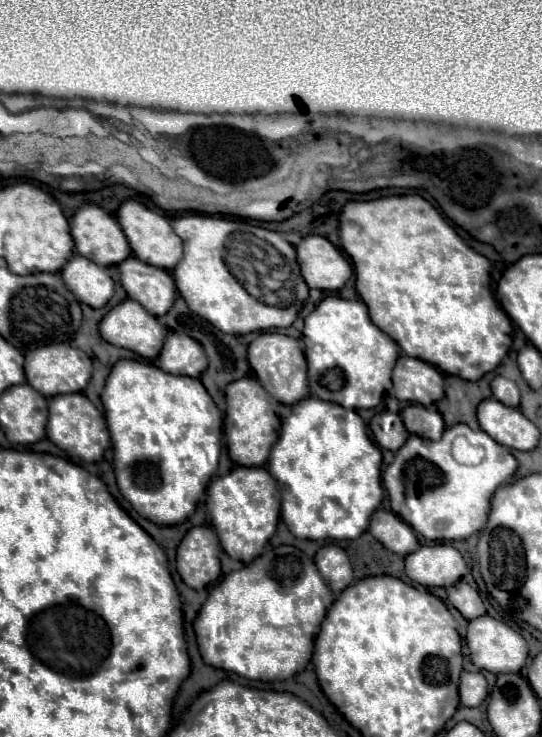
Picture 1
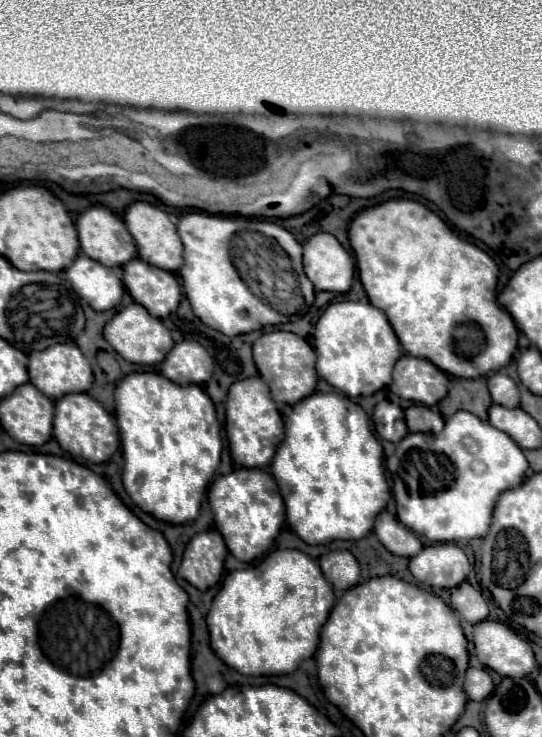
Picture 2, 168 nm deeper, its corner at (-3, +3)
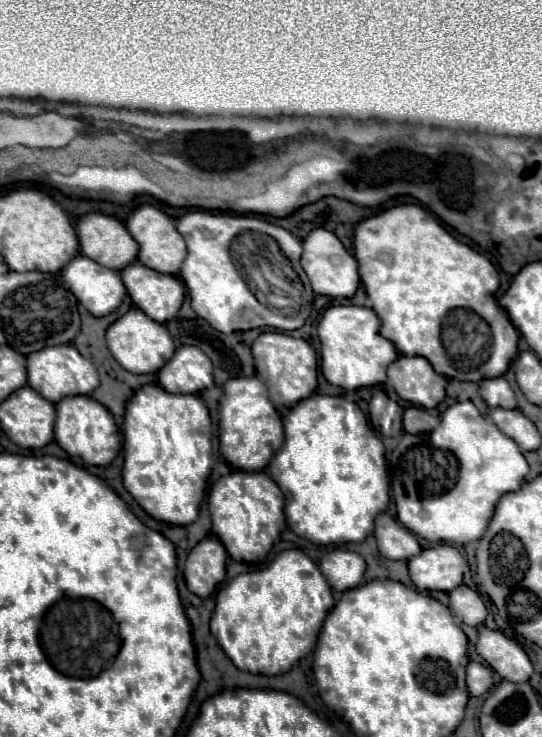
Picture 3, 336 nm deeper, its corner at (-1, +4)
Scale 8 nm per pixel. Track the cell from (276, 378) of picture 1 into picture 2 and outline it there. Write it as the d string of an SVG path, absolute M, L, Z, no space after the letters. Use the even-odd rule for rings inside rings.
M270 332L270 334L262 334L256 342L254 342L254 362L256 368L260 372L260 378L270 386L272 390L272 398L276 402L284 402L284 404L296 404L302 398L314 394L316 390L316 354L312 350L312 346L292 334L292 332Z

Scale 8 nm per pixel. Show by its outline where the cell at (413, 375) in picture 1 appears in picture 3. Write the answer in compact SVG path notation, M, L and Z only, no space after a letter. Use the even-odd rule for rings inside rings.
M400 355L394 363L390 363L390 367L387 369L387 382L394 387L394 391L400 399L410 401L412 405L420 405L424 409L434 409L446 395L444 389L446 389L448 379L438 375L426 359L422 359L418 355L414 355L414 357Z

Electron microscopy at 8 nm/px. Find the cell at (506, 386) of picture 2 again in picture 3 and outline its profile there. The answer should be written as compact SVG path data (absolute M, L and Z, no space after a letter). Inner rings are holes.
M494 377L494 379L482 379L480 381L480 395L488 403L490 409L494 407L506 407L514 409L516 407L516 397L512 387L504 377Z

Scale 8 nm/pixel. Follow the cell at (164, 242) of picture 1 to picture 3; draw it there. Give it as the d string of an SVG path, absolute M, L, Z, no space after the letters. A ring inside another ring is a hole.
M142 205L128 217L126 229L140 245L140 251L138 251L140 263L146 263L146 267L154 267L154 271L162 271L168 275L176 275L180 271L182 259L186 257L186 245L182 235L178 235L172 219L166 213L162 213L152 205Z

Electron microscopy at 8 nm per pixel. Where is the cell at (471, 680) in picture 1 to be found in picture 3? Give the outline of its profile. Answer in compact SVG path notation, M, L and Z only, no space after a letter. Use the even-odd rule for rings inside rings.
M470 661L466 667L466 685L472 697L484 695L492 687L492 671L482 663Z

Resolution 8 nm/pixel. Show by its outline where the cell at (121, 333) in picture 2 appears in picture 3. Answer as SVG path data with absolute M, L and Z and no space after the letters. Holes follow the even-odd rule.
M130 309L106 329L106 345L112 357L130 373L156 373L174 355L174 341L162 323L154 323L144 311Z

